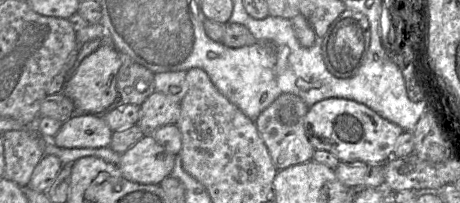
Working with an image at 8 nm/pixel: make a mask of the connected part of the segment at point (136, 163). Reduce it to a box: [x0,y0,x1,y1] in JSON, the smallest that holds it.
[119,135,176,184]

